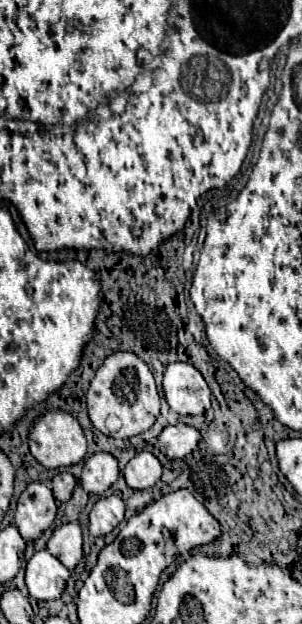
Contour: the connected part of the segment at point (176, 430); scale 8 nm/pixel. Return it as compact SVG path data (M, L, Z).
M175 424L175 426L167 426L159 434L159 448L167 458L175 460L191 454L197 448L199 440L201 440L201 434L195 428L187 424Z

